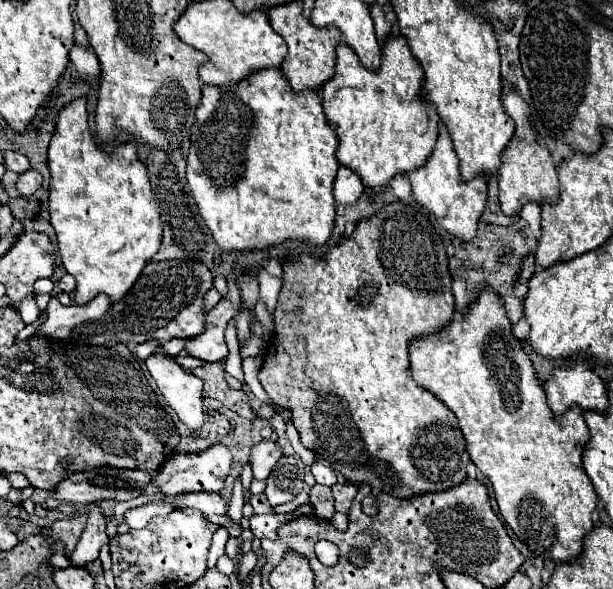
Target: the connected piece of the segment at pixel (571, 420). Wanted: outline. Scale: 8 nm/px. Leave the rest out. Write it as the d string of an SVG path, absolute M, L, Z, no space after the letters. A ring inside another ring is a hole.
M491 288L481 290L469 304L467 312L459 312L455 308L447 328L423 338L413 338L409 344L409 362L413 380L433 392L437 398L443 398L445 406L455 412L467 442L467 452L473 464L493 484L499 510L513 532L521 536L519 540L543 558L577 558L581 554L583 536L593 528L591 516L597 506L595 488L581 462L581 452L589 436L587 424L583 422L583 410L579 406L571 406L561 416L551 412L533 364L525 354L523 344L511 332L511 322L497 292Z

